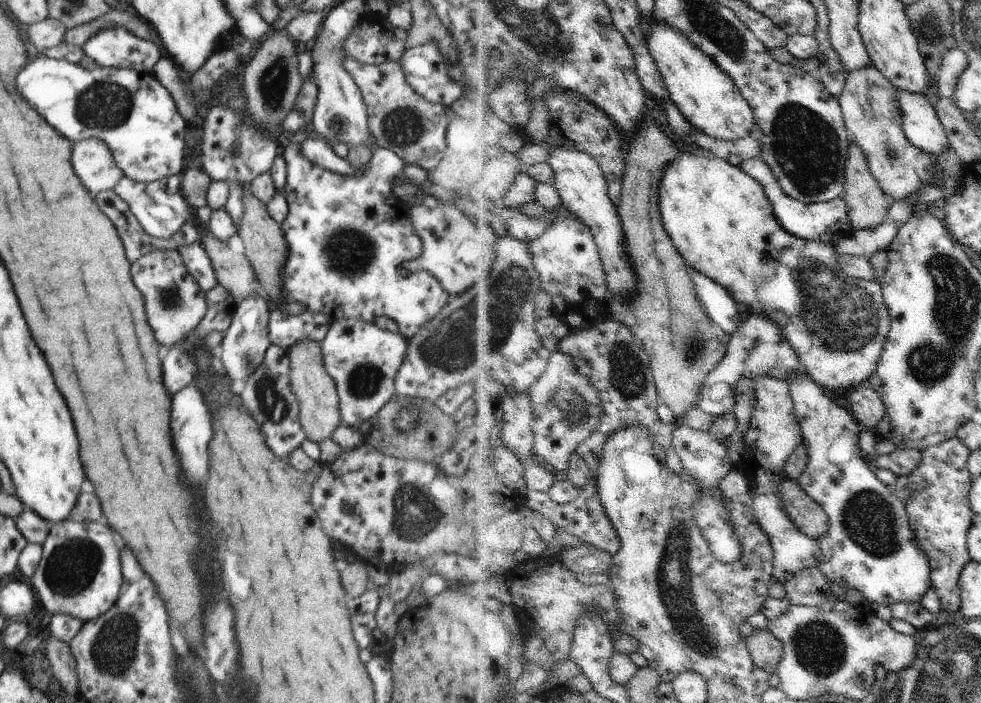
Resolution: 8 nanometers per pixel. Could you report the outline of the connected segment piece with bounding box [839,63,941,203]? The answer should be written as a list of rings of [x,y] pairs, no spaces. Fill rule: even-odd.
[[[875,63],[868,68],[850,72],[846,88],[839,99],[851,137],[864,148],[872,172],[880,179],[880,184],[893,203],[908,200],[934,176],[937,176],[940,184],[940,170],[932,170],[928,151],[920,150],[907,135],[899,88]]]

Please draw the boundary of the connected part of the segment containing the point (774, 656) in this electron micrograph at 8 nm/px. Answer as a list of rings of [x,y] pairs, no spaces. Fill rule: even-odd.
[[[769,627],[767,630],[755,630],[748,638],[749,646],[755,659],[756,666],[776,674],[785,657],[785,642],[776,638]]]

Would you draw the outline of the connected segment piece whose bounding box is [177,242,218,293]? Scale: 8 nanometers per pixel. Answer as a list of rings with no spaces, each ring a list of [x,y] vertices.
[[[200,242],[194,243],[192,246],[181,246],[177,250],[180,252],[188,272],[194,278],[194,282],[200,286],[202,292],[207,293],[218,286],[212,262]]]

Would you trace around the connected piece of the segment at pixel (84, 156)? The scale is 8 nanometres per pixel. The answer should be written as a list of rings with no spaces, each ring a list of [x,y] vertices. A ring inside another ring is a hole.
[[[96,137],[80,140],[74,144],[72,166],[80,182],[92,194],[112,190],[123,177],[123,172],[116,164],[106,142]]]

